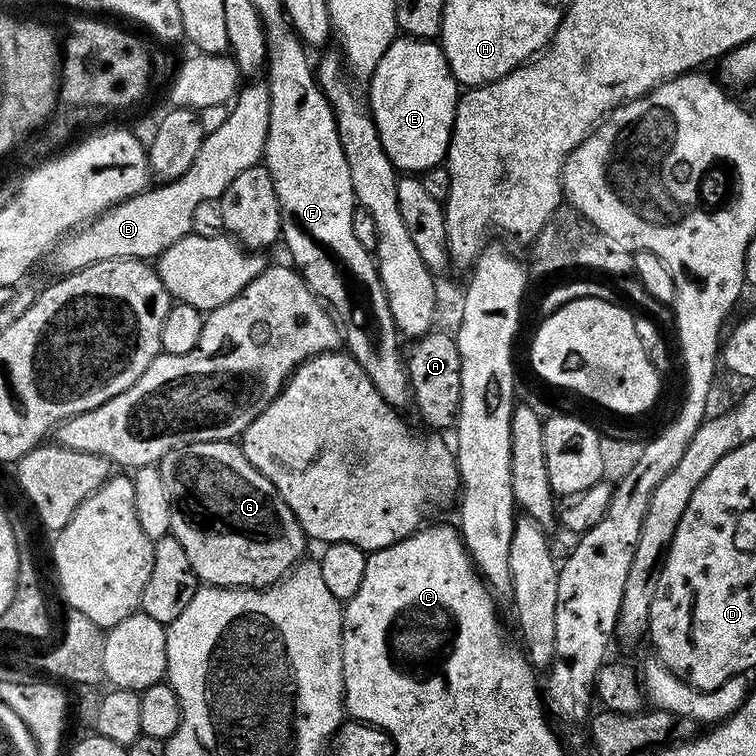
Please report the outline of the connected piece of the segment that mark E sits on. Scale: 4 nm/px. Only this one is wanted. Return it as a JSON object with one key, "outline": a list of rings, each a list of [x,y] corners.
{"outline":[[[401,35],[392,41],[386,54],[382,54],[382,62],[378,62],[367,84],[366,99],[376,123],[376,129],[380,132],[382,150],[386,150],[394,167],[404,174],[423,174],[427,168],[444,164],[454,126],[458,85],[456,79],[452,77],[452,71],[439,43],[431,40],[417,40],[415,36]]]}

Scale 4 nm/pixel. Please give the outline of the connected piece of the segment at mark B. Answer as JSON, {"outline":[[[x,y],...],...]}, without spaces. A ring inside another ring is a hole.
{"outline":[[[245,83],[231,105],[232,113],[213,132],[211,129],[205,135],[198,158],[194,158],[190,170],[176,180],[156,186],[160,188],[149,187],[137,196],[114,205],[95,220],[65,236],[50,256],[57,273],[76,272],[99,260],[139,258],[148,262],[174,246],[174,242],[183,236],[189,235],[193,231],[192,219],[196,211],[207,200],[219,201],[234,178],[242,174],[242,170],[255,168],[263,161],[266,134],[270,126],[270,100],[267,83]]]}

